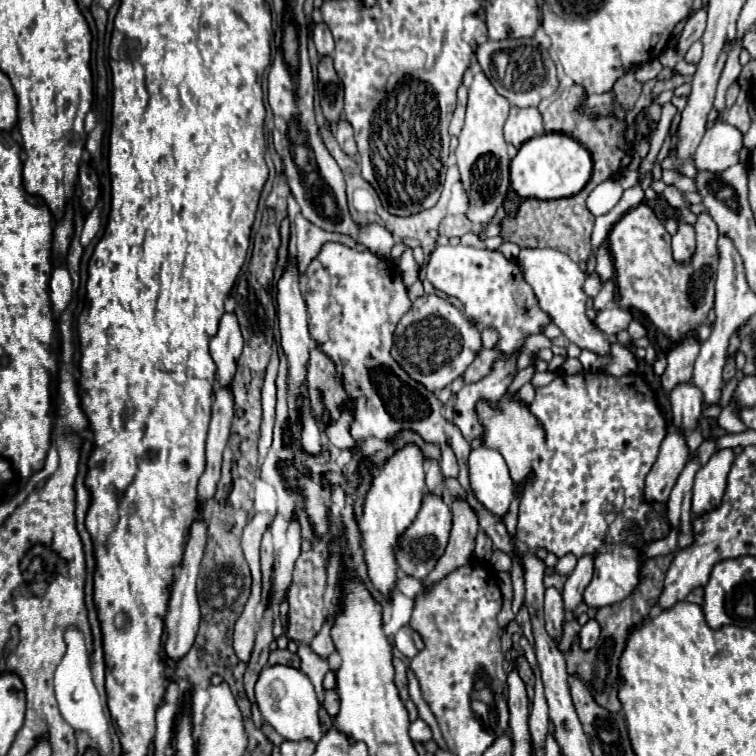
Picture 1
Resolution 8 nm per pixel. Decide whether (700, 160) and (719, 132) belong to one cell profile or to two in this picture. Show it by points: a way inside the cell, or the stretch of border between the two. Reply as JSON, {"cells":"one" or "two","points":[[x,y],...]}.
{"cells":"one","points":[[712,148]]}

